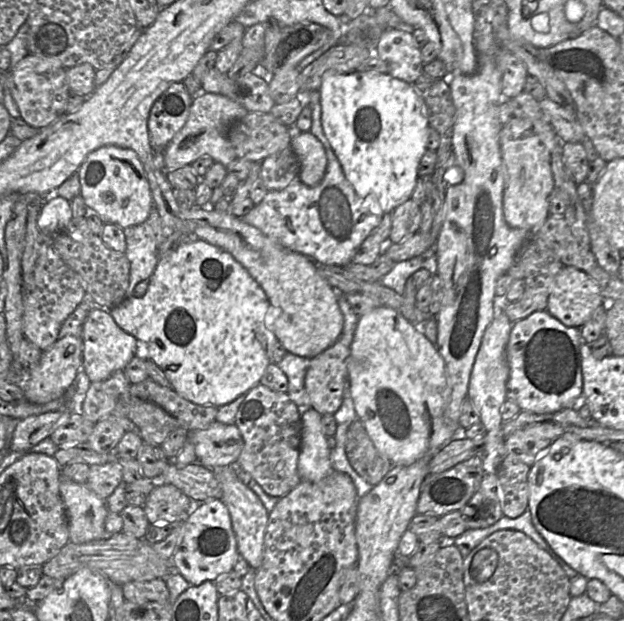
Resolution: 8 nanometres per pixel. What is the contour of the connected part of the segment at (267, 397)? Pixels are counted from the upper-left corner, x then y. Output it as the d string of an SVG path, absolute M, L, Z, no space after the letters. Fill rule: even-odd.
M265 385L254 386L246 395L240 405L235 425L243 438L243 449L236 463L231 464L247 472L270 496L283 497L292 491L300 482L298 472L298 458L301 446L302 421L297 405L287 393L273 391Z

